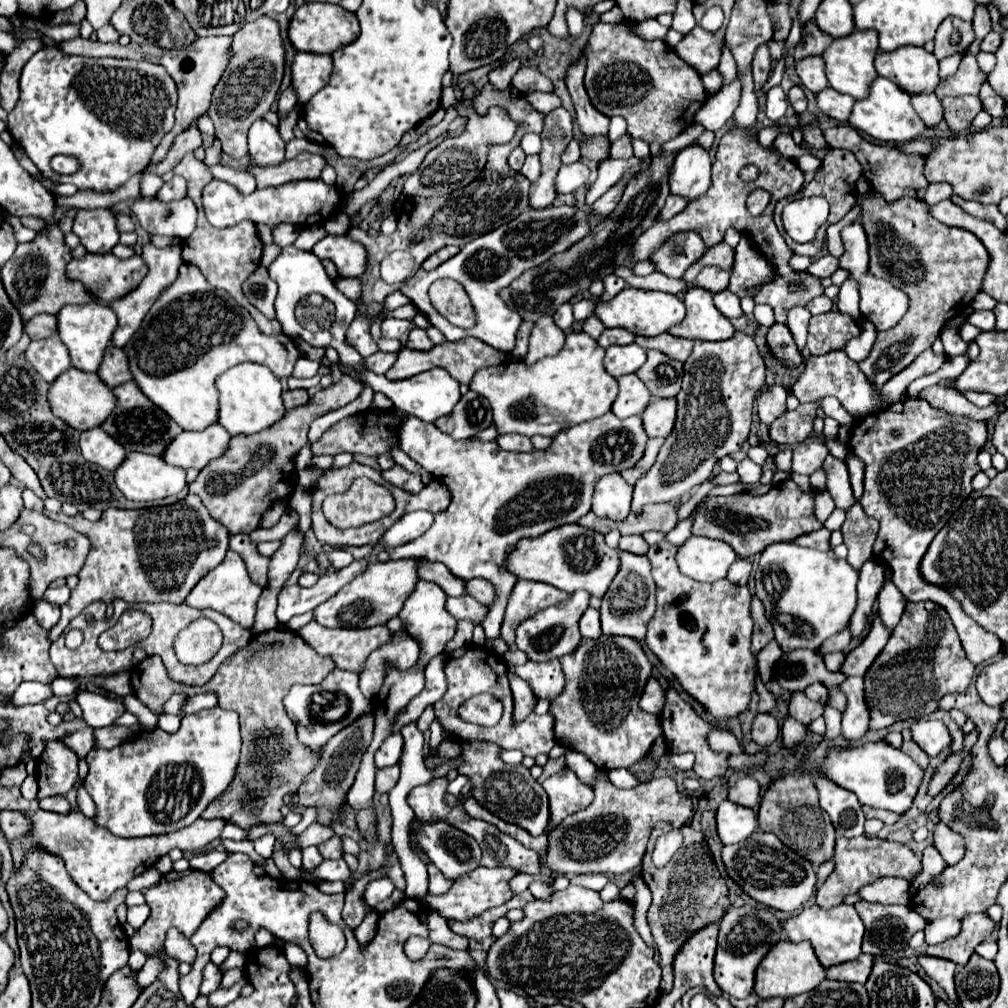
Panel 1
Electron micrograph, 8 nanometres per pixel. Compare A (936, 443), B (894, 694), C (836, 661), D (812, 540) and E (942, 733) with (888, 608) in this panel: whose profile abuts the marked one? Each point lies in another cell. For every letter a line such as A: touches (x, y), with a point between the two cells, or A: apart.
A: touches (898, 588)
B: touches (900, 616)
C: apart
D: apart
E: apart

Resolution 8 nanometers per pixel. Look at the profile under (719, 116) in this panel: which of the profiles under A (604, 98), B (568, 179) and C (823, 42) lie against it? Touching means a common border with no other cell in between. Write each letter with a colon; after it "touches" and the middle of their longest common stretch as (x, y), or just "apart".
A: touches (701, 107)
B: apart
C: apart

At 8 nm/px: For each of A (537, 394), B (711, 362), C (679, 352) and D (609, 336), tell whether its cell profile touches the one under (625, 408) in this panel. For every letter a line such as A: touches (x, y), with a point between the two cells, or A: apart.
A: touches (617, 394)
B: apart
C: apart
D: apart

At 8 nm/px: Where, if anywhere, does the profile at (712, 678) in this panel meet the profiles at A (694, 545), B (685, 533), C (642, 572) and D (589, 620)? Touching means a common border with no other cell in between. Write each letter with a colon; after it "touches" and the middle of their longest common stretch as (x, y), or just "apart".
A: touches (691, 577)
B: touches (671, 542)
C: touches (655, 595)
D: apart

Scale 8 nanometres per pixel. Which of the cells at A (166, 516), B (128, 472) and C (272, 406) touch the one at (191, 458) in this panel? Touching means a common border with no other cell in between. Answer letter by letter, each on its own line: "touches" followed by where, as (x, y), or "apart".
A: apart
B: touches (172, 464)
C: touches (225, 429)

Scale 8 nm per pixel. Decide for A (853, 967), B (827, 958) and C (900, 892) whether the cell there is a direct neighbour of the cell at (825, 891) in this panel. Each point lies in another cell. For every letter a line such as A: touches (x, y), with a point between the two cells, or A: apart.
A: apart
B: touches (828, 908)
C: touches (884, 877)

